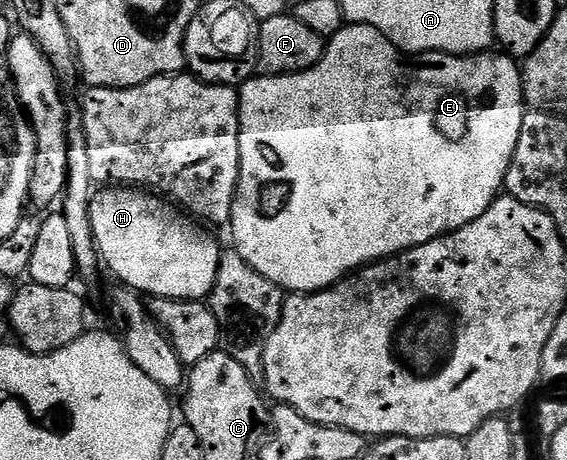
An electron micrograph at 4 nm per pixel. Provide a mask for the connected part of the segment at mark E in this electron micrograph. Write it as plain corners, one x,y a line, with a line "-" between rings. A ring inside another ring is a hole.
348,23
337,35
331,36
331,38
327,40
324,56
310,69
295,71
293,75
269,75
264,73
261,74
261,79
252,79
244,88
241,86
238,91
240,96
240,180
236,186
236,196
234,197
232,217
230,220
232,239
236,242
233,243
234,250
236,250
253,269
258,273
262,273
262,277
274,281
278,286
283,287
285,292
311,293
314,291
323,291
331,287
332,284
340,282
340,280
345,278
349,273
355,272
365,265
371,265
389,257
399,256
401,253
409,251
411,247
420,247
423,243
440,239
444,235
451,235
453,231
470,225
470,221
482,217
482,213
486,213
486,209
490,209
490,205
501,194
504,186
504,178
510,169
510,161
514,157
514,149
518,145
518,137
522,133
522,121
524,120
526,110
521,64
507,53
499,53
500,55
492,54
493,53
445,55
443,51
430,51
427,53
416,53
409,57
407,54
401,53
381,31
374,29
368,23

